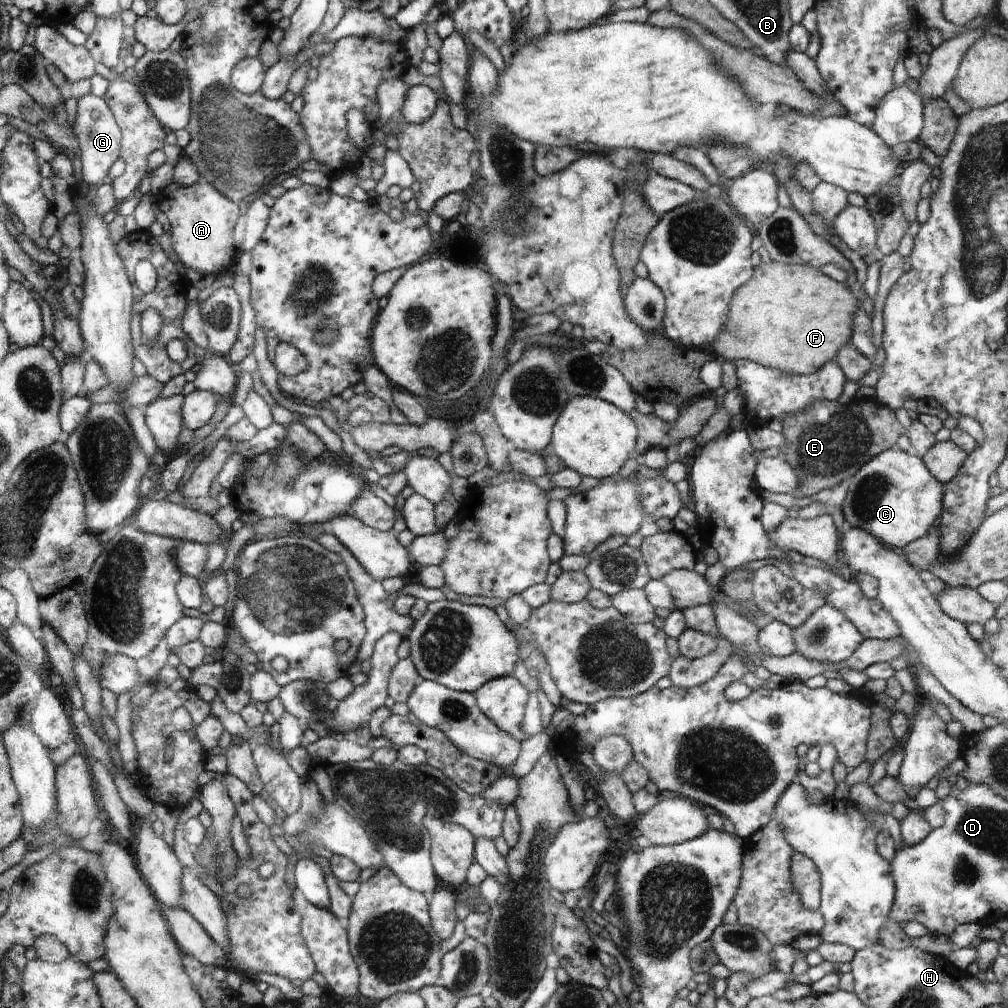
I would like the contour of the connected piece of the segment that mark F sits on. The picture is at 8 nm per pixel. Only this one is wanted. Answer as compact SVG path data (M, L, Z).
M778 262L761 263L756 268L756 278L736 290L728 310L724 338L720 334L714 342L714 349L726 361L736 359L754 360L762 366L779 370L789 375L810 375L816 373L824 362L835 360L840 348L851 342L852 316L858 308L855 294L848 290L847 283L836 282L823 271L808 265Z

